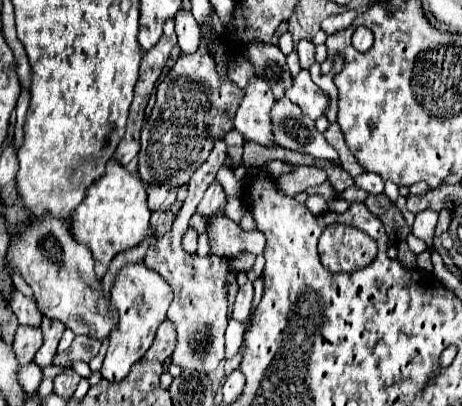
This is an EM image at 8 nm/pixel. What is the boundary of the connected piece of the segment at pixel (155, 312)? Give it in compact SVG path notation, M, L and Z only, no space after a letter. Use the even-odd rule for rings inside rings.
M144 261L128 263L116 273L110 289L110 305L112 313L118 315L118 323L110 333L110 347L100 371L104 379L108 381L124 379L130 367L144 357L144 353L152 345L158 325L166 319L170 301L172 301L170 285L166 285L166 279L158 277L158 273L150 269Z

